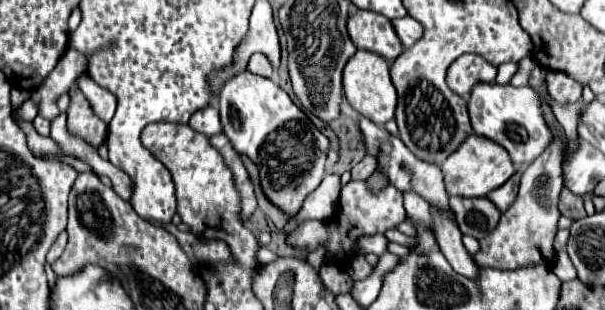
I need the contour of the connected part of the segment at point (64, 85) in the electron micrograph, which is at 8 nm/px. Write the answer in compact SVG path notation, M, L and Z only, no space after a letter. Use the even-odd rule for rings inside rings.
M69 48L63 54L59 64L51 72L51 78L47 78L47 84L43 84L43 88L31 94L31 100L39 104L39 114L43 118L53 120L59 116L59 108L55 106L55 100L75 84L77 76L87 70L87 64L89 60L75 48Z

